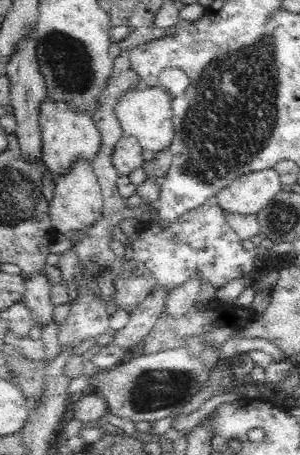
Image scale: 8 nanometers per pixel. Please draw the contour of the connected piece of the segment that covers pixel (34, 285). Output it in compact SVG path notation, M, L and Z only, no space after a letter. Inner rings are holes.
M43 271L29 276L25 281L25 294L22 302L29 309L33 324L41 328L52 320L54 305L50 302L49 291L52 286L49 282Z

